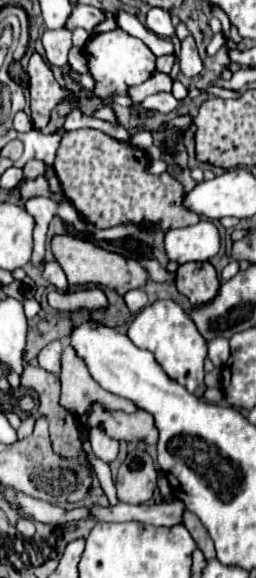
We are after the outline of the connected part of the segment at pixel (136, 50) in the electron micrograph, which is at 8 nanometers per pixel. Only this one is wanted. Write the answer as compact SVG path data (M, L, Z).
M119 27L109 33L97 33L91 37L85 43L83 53L87 57L91 77L95 77L97 85L101 85L101 101L105 107L111 107L115 95L127 95L129 87L143 83L155 73L155 55L151 49L141 39L121 31Z

